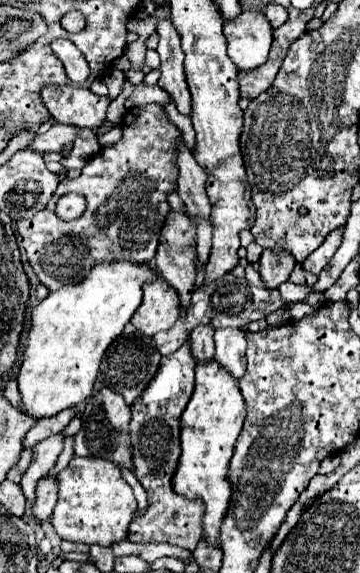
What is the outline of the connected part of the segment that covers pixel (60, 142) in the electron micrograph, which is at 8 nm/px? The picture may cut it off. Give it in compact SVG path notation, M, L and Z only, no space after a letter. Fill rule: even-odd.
M53 125L47 133L35 135L29 149L37 149L39 153L73 149L73 141L77 139L77 133L79 133L79 127L75 125Z

